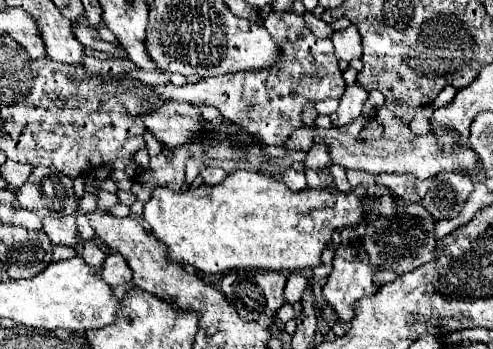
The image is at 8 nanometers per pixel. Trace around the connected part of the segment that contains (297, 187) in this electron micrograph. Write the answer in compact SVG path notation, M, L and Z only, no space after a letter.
M292 167L286 169L286 185L294 191L302 191L306 189L306 177L304 177L304 171L294 171Z

